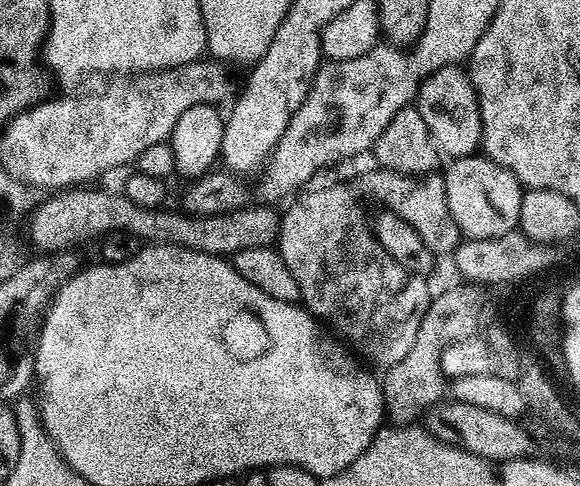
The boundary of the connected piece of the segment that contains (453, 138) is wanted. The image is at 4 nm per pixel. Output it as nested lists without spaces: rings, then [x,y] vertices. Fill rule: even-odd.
[[[462,65],[444,66],[421,81],[415,106],[427,122],[427,130],[446,157],[472,156],[481,147],[481,115],[477,105],[477,91],[469,81],[468,71]]]

